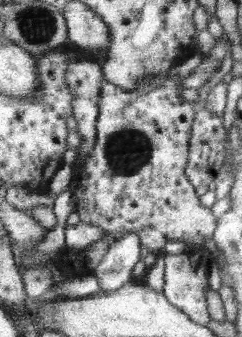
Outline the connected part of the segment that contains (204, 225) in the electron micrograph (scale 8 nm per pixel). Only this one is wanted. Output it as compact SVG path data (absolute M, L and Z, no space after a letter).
M193 54L192 57L181 62L180 65L176 65L175 68L170 68L168 70L169 77L161 83L160 87L156 87L149 92L127 92L121 89L120 86L111 84L110 82L104 83L99 101L100 115L97 123L96 147L95 150L92 151L91 156L87 159L83 171L76 177L78 184L76 185L76 190L73 195L76 203L74 210L80 215L80 221L101 227L115 239L124 234L138 234L140 235L141 245L146 247L149 251L156 253L161 252L161 248L166 245L166 241L170 241L171 239L177 239L184 243L193 242L198 244L204 243L205 239L211 239L212 232L215 231L216 218L209 207L202 207L202 205L200 205L198 196L194 195L194 187L192 187L191 183L188 183L187 176L184 172L188 163L188 151L190 150L191 139L190 123L193 123L192 115L194 115L194 111L192 111L193 103L188 103L188 101L184 100L180 96L180 91L183 89L183 79L193 72L193 69L201 60L201 54Z

